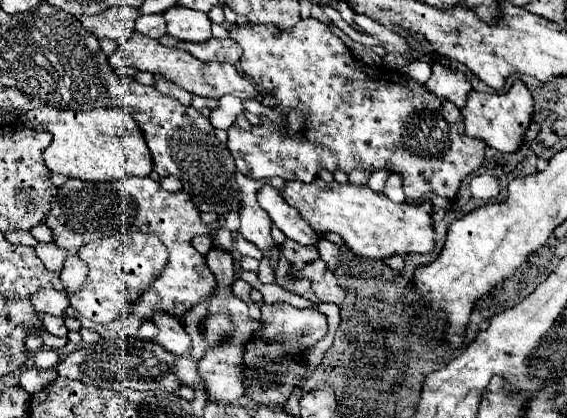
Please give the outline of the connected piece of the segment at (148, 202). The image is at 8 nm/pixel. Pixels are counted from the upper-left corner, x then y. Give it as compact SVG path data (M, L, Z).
M123 177L117 181L79 181L67 179L61 187L57 187L57 195L51 203L51 209L45 217L45 225L53 231L53 243L63 249L75 249L89 243L89 237L99 237L95 231L105 229L121 229L121 231L141 231L155 235L169 251L169 261L163 267L161 275L153 281L153 287L139 295L129 315L123 315L111 323L93 323L93 321L77 313L75 309L67 309L65 315L73 317L81 323L82 328L97 331L101 337L125 337L133 335L141 325L141 319L149 319L155 311L167 311L175 317L183 317L193 305L201 303L215 287L215 275L209 271L205 257L199 255L191 247L191 239L203 233L211 233L217 229L217 223L203 225L199 219L199 209L195 207L191 195L187 191L165 191L151 177Z

